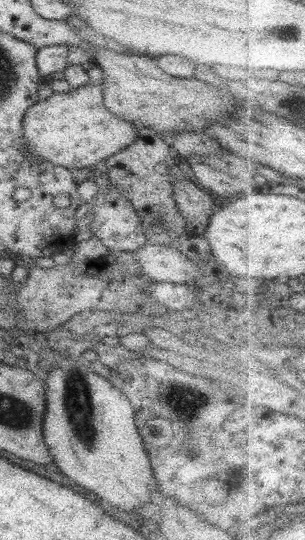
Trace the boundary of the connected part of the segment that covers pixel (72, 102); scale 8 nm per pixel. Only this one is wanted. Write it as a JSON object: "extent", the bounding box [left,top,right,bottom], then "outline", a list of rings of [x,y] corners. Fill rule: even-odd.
{"extent":[22,82,138,172],"outline":[[[103,82],[91,83],[35,102],[25,112],[22,123],[25,153],[46,169],[59,165],[75,172],[94,168],[133,144],[137,140],[138,129],[105,107],[104,88]]]}

